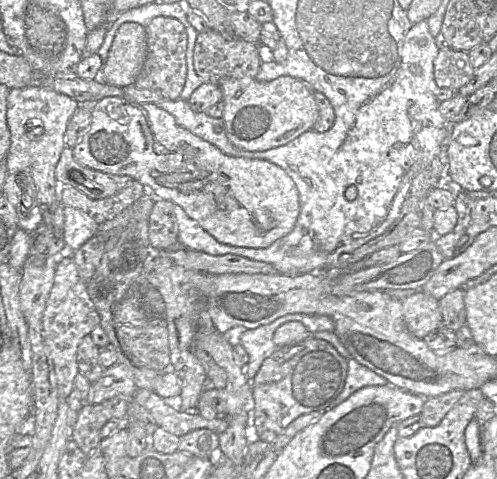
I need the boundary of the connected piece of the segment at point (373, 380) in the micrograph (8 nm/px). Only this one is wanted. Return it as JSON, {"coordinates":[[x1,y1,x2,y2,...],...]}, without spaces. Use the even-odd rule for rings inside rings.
{"coordinates":[[353,358,348,361,348,374,344,389,338,397,331,403,329,409,333,409,347,400,352,394,358,390,369,386,384,386,389,382,382,376,376,374,369,368,361,365]]}

